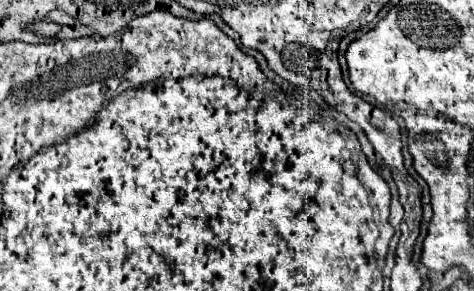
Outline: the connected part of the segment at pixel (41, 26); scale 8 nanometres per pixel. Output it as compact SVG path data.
M37 22L37 24L31 24L29 28L33 28L43 36L55 36L59 32L59 24L51 24L51 22Z

